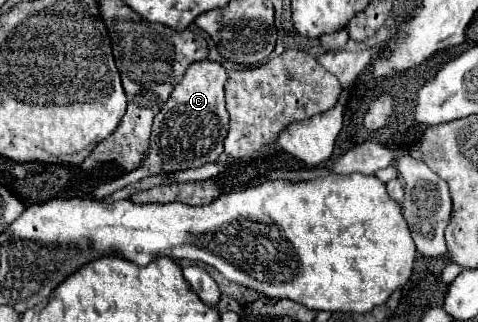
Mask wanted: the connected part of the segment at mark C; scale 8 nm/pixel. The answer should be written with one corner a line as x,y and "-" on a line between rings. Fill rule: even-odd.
197,61
189,65
185,77
175,85
169,101
153,119
151,143
143,153
139,167
117,179
99,185
93,189
93,197
101,199
117,189
137,183
139,179
159,173
173,173
185,169
197,169
205,163
213,163
223,153
223,139
227,137
229,129
229,115
225,109
223,85
227,81
227,73
221,63
215,61
-
191,139
201,139
201,143
191,143

